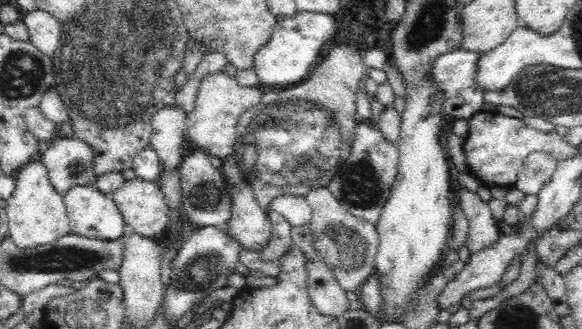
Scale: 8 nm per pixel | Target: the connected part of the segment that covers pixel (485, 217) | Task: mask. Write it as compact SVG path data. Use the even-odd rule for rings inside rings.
M460 184L458 198L469 224L465 242L473 253L498 238L500 232L497 220L492 216L487 203L481 200L475 192L466 188L466 184Z

